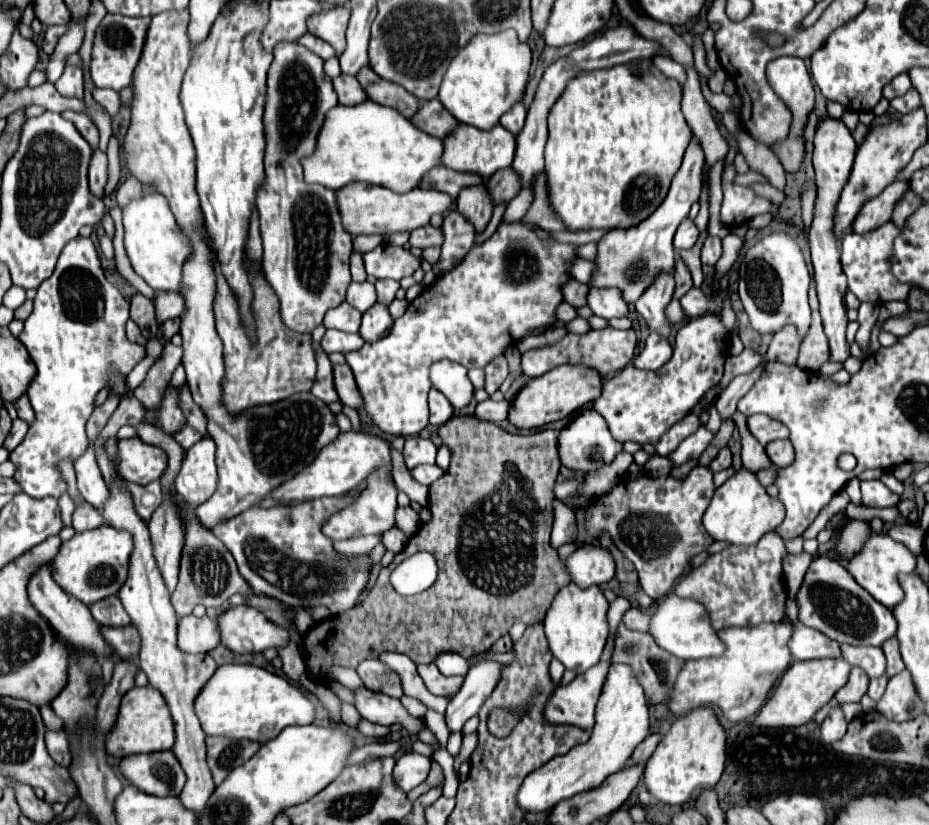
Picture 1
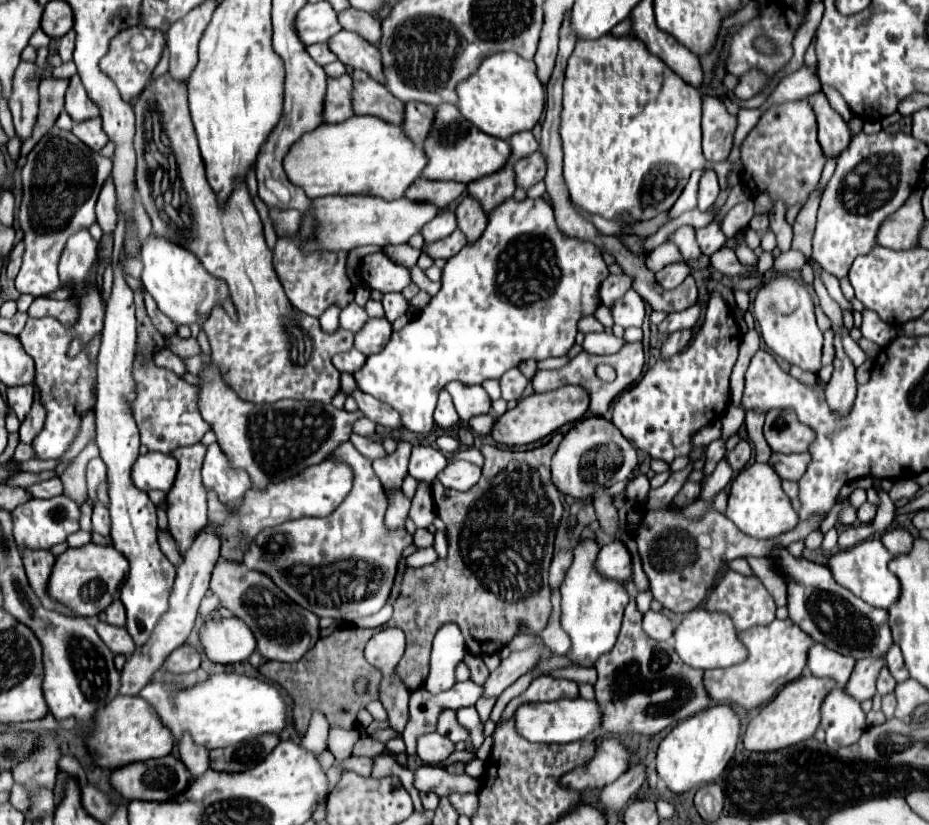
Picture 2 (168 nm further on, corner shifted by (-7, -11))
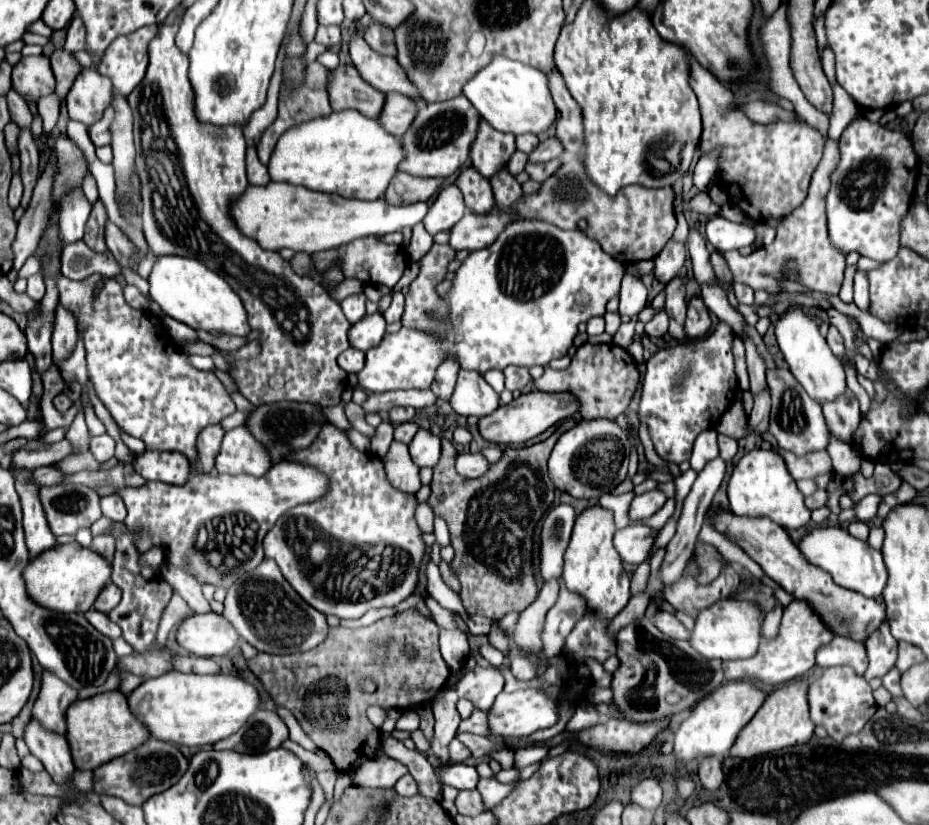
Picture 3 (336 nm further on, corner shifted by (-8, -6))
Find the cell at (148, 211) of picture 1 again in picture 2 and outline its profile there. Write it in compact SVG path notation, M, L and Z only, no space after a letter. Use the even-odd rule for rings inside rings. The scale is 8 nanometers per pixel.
M151 234L143 242L141 260L145 264L143 276L141 276L145 290L153 296L153 300L157 302L157 308L177 326L181 324L191 326L201 318L207 318L211 310L217 306L221 306L233 320L237 320L235 306L227 294L227 284L223 284L221 280L215 280L215 276L211 276L203 268L203 264L199 264L197 256L191 254L189 250L179 248L169 240Z

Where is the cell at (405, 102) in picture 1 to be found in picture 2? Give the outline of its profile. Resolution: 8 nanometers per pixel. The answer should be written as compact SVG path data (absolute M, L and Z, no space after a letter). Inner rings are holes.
M353 70L351 78L355 84L351 96L355 114L377 116L395 126L403 122L403 102L395 100L395 96L391 96L391 92L387 92L383 84L377 84L363 70Z

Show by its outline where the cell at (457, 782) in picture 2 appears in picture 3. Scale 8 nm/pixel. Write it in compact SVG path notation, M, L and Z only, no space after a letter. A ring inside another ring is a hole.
M448 763L448 765L440 767L440 771L436 771L436 775L440 777L442 785L456 787L458 791L474 789L478 783L476 769L472 765L466 765L466 763Z

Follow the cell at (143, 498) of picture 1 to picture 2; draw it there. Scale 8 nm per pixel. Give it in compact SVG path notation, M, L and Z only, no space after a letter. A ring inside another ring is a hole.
M159 534L159 546L161 546L163 554L171 560L171 564L175 564L175 566L179 566L179 564L181 564L181 556L177 554L175 544L173 544L173 540L171 540L171 536L169 536L169 534Z

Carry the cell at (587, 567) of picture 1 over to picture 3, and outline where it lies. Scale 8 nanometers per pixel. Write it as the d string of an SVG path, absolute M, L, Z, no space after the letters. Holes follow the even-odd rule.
M628 525L614 533L614 547L624 563L640 565L648 559L654 543L654 531L646 525Z

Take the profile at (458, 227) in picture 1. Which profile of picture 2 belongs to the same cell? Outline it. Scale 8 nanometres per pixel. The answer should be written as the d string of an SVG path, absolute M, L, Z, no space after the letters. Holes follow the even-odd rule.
M465 196L459 202L455 214L457 214L459 228L465 232L467 240L475 242L483 234L483 230L487 226L487 214L483 214L481 204L477 200L471 200L471 196Z

